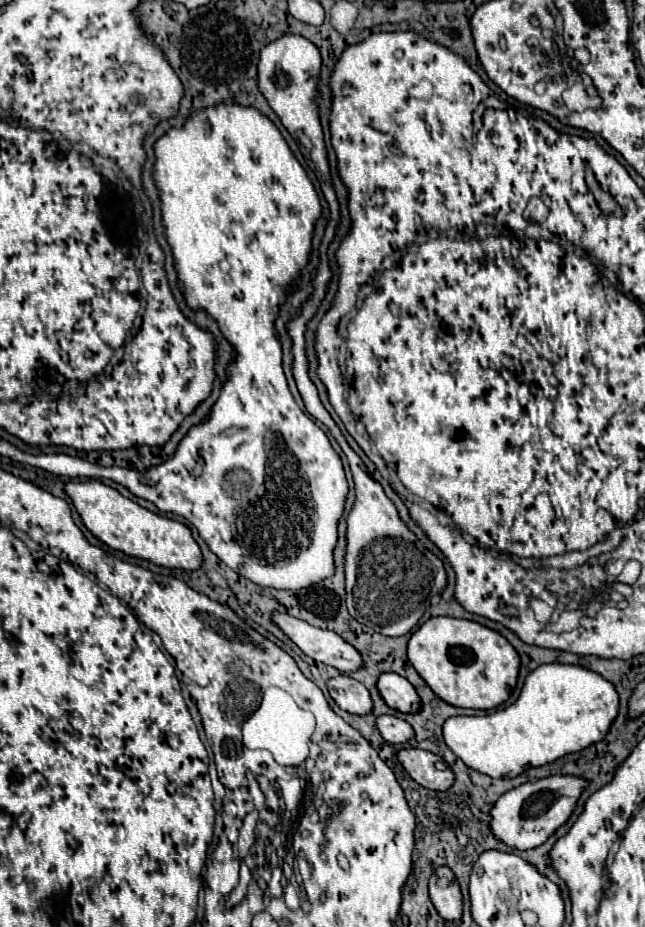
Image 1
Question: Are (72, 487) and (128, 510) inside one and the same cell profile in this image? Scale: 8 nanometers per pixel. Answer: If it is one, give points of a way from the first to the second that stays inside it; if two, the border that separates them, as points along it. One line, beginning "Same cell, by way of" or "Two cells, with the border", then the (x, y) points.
Same cell, by way of (104, 498)

